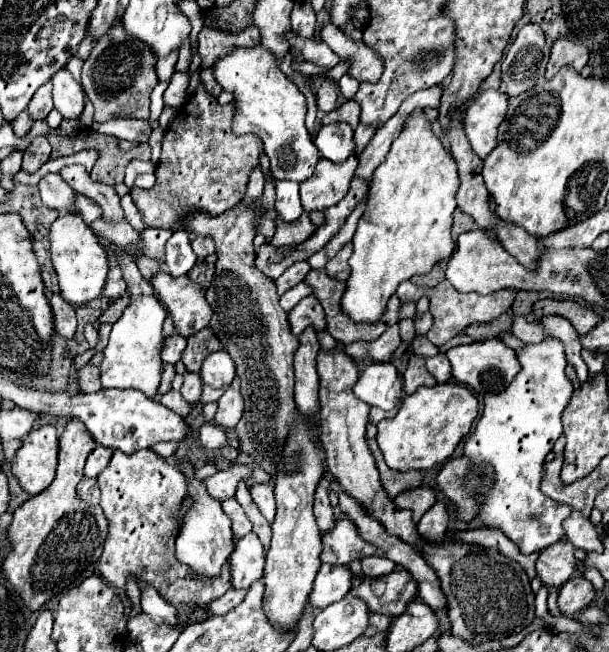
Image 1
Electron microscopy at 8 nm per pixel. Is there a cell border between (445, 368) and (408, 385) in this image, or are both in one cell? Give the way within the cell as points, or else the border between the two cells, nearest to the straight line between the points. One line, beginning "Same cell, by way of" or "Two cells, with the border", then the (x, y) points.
Two cells, with the border (424, 358), (426, 368), (428, 368), (429, 373), (431, 373), (431, 375), (435, 377), (437, 383)

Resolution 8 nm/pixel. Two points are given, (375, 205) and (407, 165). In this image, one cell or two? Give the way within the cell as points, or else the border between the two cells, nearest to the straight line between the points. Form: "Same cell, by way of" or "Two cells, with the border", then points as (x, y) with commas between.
Same cell, by way of (395, 200)

